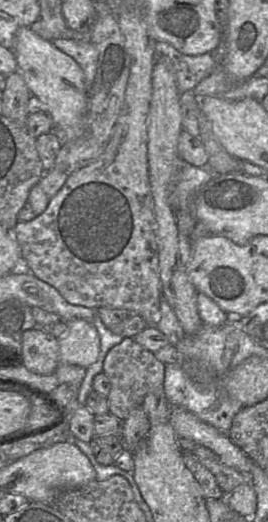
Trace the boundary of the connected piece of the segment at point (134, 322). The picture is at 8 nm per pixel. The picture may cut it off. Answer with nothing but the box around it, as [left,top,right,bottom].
[96,307,147,338]

